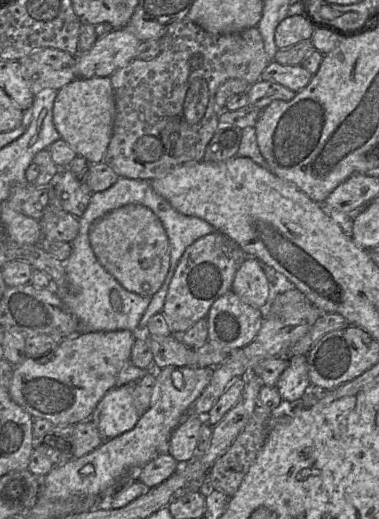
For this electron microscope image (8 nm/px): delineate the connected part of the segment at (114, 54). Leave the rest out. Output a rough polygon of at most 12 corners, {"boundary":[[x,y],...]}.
{"boundary":[[127,28],[75,55],[77,78],[111,76],[141,41]]}

